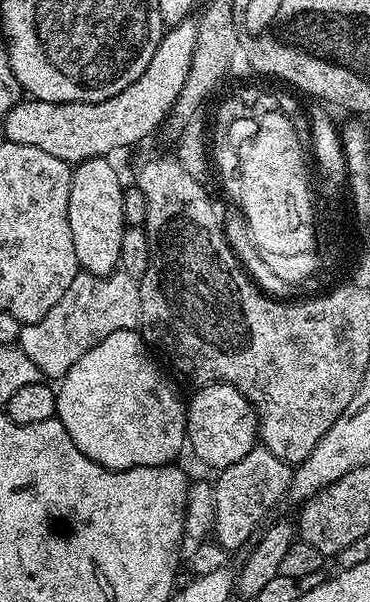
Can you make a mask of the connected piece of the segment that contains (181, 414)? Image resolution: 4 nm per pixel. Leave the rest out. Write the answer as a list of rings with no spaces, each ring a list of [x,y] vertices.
[[[138,329],[113,332],[98,346],[89,348],[66,378],[57,386],[59,408],[57,417],[65,424],[65,432],[73,436],[73,444],[97,464],[110,470],[128,470],[138,466],[166,466],[185,450],[187,441],[187,402],[167,379],[167,374],[155,363],[148,343]]]

